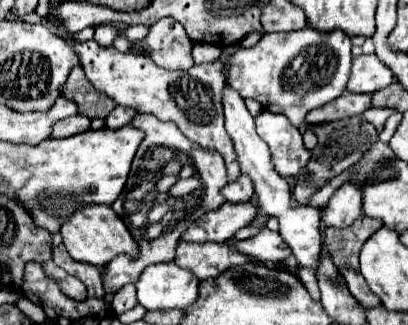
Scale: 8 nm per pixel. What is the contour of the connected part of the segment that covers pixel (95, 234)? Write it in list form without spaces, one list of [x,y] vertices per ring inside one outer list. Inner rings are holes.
[[[89,204],[77,208],[61,226],[59,234],[63,236],[63,246],[67,248],[69,256],[77,262],[87,262],[93,266],[103,266],[111,262],[117,254],[137,254],[137,244],[133,242],[129,230],[121,222],[121,218],[111,210],[111,206],[103,204]]]

